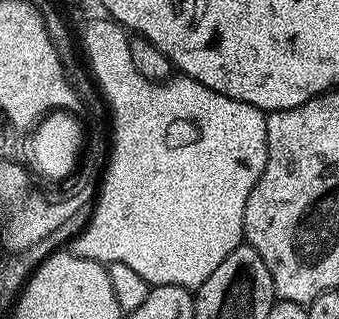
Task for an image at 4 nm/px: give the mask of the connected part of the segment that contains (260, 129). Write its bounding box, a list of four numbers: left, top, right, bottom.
[72,17,268,289]

